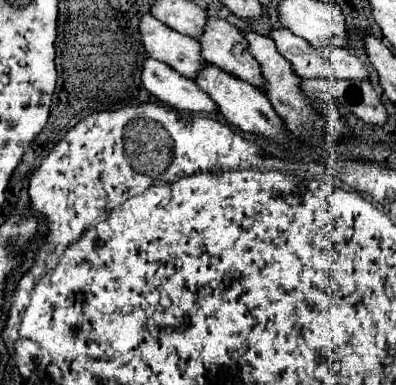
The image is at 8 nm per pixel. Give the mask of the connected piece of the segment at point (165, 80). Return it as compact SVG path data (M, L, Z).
M145 55L141 65L141 81L153 97L171 105L173 109L199 113L217 111L213 107L213 101L191 79L185 79L167 63L161 63L149 55Z

